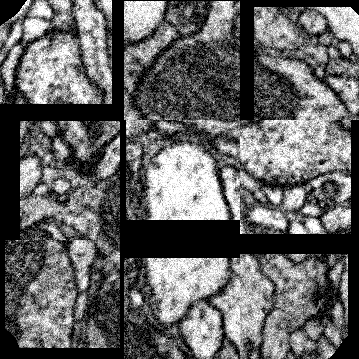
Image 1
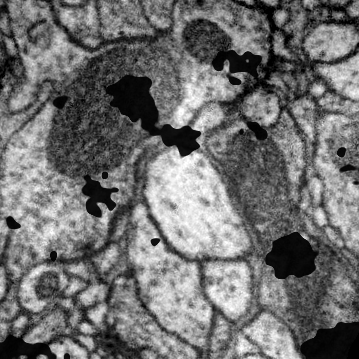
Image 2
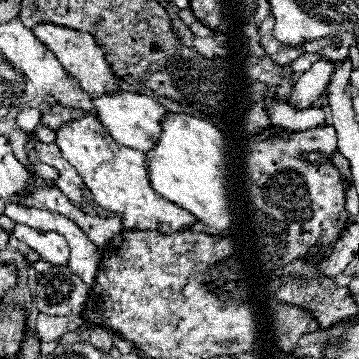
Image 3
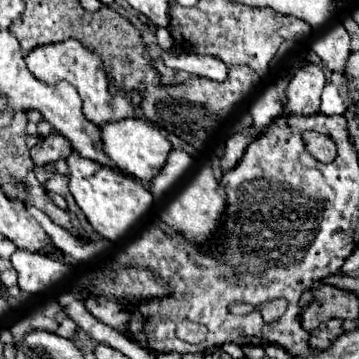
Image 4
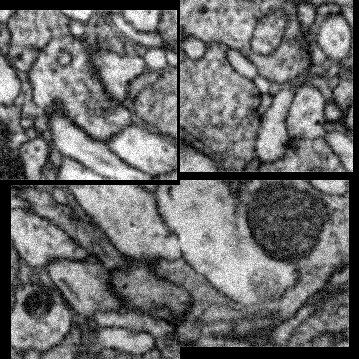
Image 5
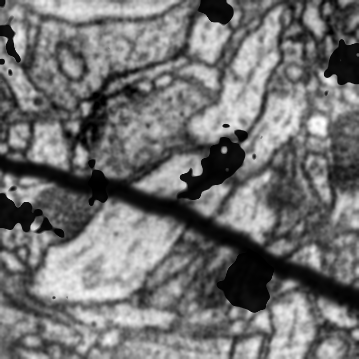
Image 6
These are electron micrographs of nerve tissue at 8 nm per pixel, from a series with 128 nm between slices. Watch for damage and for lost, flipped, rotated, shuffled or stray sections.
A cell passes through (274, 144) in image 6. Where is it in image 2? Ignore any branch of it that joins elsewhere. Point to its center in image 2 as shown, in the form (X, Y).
(275, 338)

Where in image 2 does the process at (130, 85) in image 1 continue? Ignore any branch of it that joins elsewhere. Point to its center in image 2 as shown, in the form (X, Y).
(121, 18)

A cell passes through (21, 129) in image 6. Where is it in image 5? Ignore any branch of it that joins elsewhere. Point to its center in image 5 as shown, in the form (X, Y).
(347, 92)

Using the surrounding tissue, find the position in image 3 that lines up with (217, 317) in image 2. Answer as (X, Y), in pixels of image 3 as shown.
(76, 107)

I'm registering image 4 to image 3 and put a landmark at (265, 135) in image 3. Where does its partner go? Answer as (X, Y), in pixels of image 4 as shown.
(288, 114)

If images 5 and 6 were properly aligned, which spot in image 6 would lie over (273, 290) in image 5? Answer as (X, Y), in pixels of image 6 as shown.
(82, 280)

